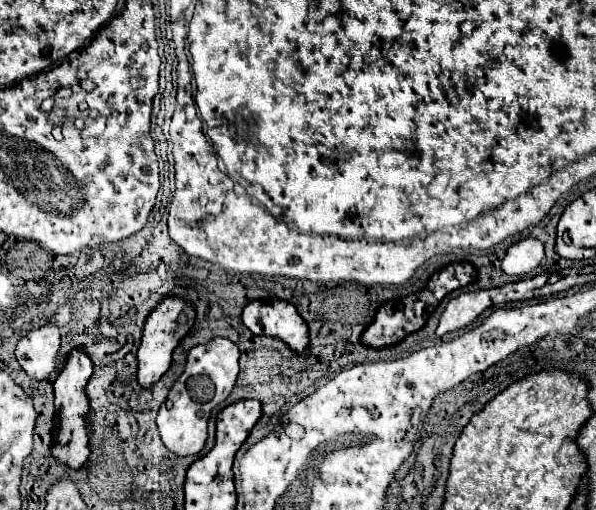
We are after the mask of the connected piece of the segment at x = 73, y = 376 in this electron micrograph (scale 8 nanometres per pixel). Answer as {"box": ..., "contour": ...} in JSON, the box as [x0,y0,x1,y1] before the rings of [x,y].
{"box":[51,348,93,468],"contour":[[[73,348],[73,352],[67,354],[65,366],[61,368],[57,380],[53,382],[55,386],[55,406],[57,406],[57,418],[59,418],[59,430],[55,436],[55,442],[51,444],[51,454],[67,464],[69,468],[81,468],[87,462],[89,456],[89,424],[85,422],[85,414],[89,412],[89,400],[85,396],[85,384],[91,378],[93,372],[93,362],[85,354],[83,348]]]}

